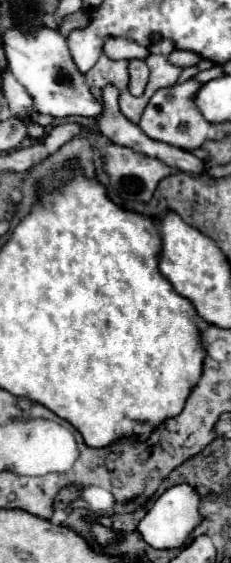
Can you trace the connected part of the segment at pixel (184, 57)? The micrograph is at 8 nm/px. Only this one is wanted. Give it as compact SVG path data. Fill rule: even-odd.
M172 51L170 55L168 55L168 61L172 63L172 65L176 65L176 67L182 67L182 69L186 69L186 67L192 67L192 65L196 65L198 61L200 61L200 57L196 55L196 53L192 53L192 51Z

